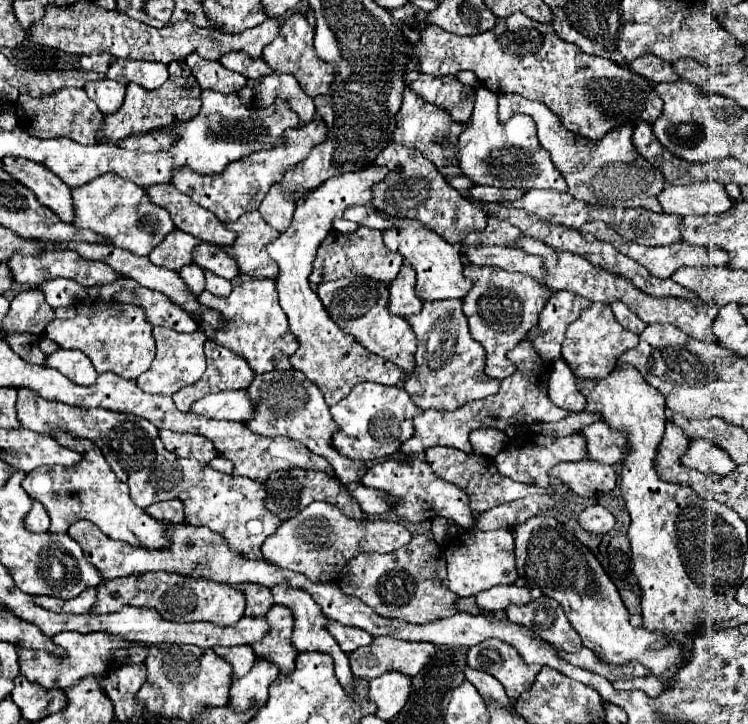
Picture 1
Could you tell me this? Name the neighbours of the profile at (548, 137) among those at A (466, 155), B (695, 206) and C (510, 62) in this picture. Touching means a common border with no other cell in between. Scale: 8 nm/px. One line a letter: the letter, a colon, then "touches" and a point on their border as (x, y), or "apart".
A: touches (537, 138)
B: touches (658, 199)
C: touches (560, 120)

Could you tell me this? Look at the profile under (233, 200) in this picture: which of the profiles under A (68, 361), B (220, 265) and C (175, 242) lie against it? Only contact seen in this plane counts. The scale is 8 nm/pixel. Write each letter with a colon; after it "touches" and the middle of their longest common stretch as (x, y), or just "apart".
A: apart
B: apart
C: apart

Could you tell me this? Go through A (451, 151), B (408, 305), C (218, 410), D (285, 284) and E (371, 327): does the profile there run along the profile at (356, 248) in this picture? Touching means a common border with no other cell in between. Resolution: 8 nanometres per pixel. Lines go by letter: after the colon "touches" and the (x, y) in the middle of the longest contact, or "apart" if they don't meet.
A: apart
B: touches (398, 272)
C: apart
D: touches (316, 254)
E: touches (357, 276)

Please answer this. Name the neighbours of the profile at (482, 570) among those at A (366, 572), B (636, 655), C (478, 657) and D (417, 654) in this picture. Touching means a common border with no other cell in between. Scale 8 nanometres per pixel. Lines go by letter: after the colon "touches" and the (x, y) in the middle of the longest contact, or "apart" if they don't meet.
A: touches (446, 574)
B: touches (514, 554)
C: apart
D: apart

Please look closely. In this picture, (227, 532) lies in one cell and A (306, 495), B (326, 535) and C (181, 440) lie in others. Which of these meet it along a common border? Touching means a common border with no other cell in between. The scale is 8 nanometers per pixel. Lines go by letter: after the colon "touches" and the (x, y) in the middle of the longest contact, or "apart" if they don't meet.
A: touches (267, 507)
B: touches (269, 537)
C: touches (175, 453)

